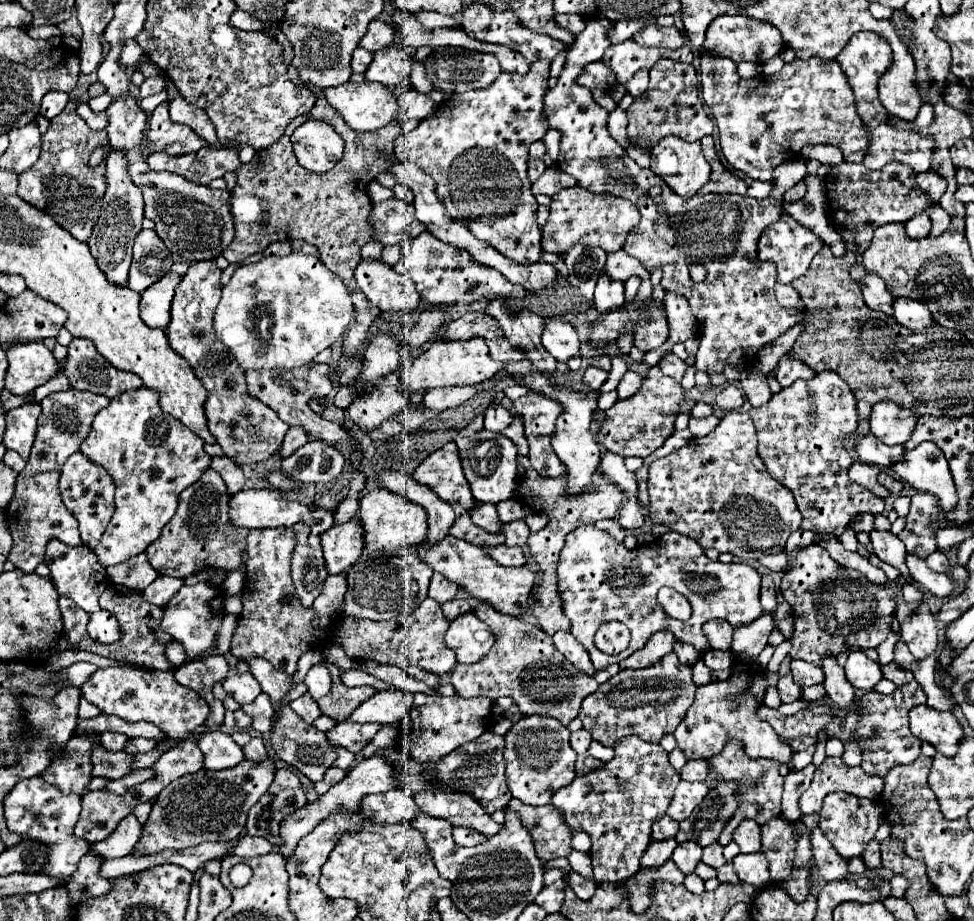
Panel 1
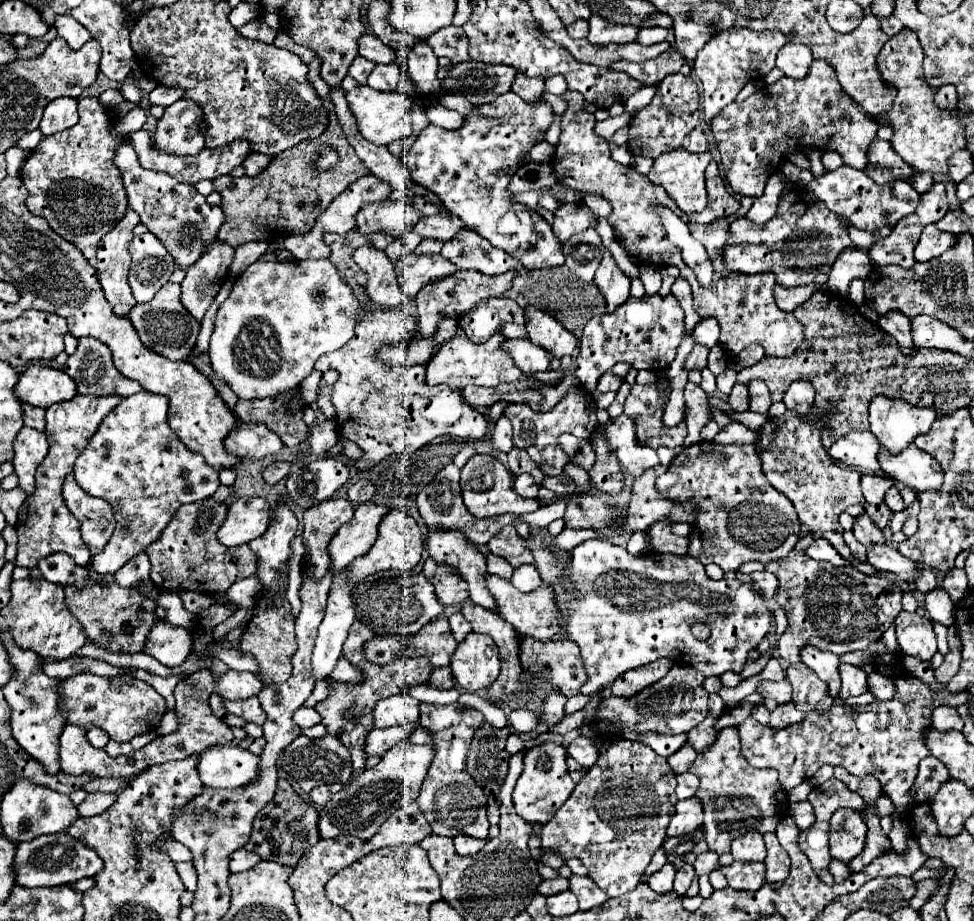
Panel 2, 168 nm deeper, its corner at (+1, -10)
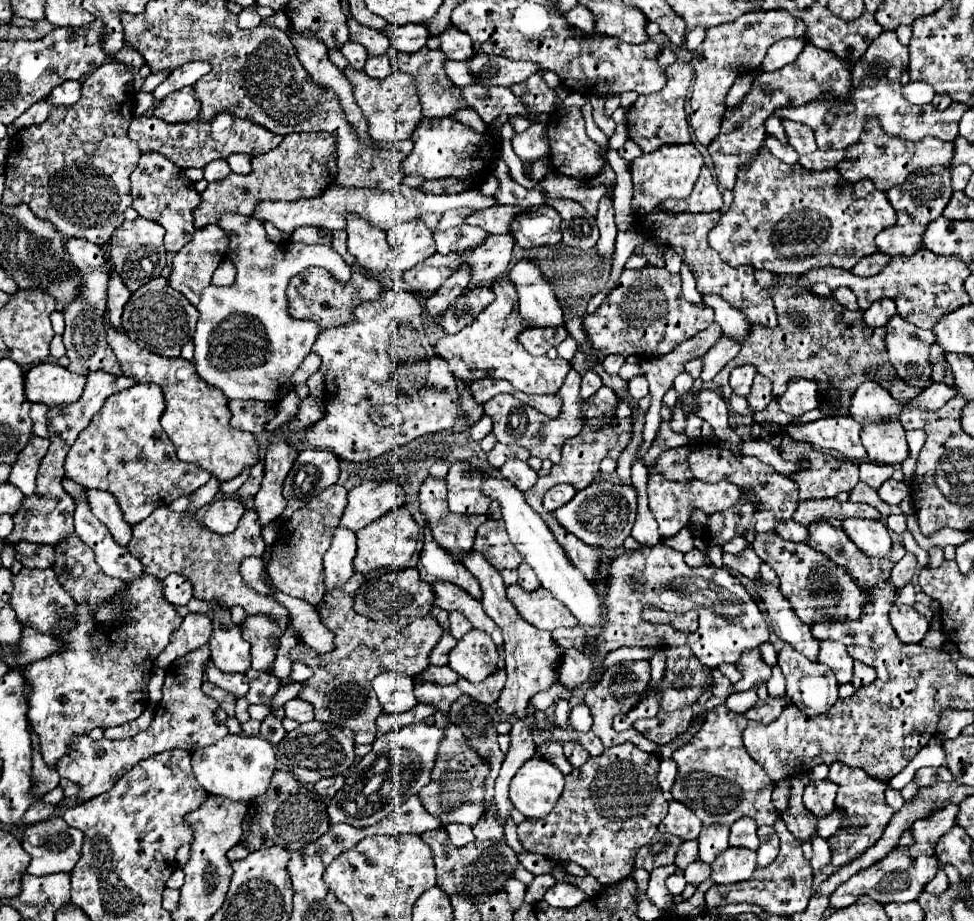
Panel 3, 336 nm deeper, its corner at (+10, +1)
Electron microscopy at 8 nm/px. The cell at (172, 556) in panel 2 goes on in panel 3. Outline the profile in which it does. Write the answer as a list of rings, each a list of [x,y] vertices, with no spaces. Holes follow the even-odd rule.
[[[158,506],[146,520],[132,526],[132,540],[128,552],[144,564],[144,570],[158,580],[164,580],[168,574],[176,572],[186,576],[194,586],[194,596],[224,608],[242,606],[246,614],[272,614],[280,622],[282,632],[286,630],[288,610],[280,606],[274,598],[252,592],[240,578],[238,566],[248,556],[262,556],[266,548],[264,538],[260,536],[260,524],[256,522],[256,512],[248,510],[240,520],[240,526],[228,534],[220,536],[208,530],[196,520],[194,512],[174,512],[170,506]]]

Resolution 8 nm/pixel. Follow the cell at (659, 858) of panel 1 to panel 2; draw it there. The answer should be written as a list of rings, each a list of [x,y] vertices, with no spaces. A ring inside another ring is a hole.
[[[663,865],[661,871],[653,873],[649,879],[649,887],[655,893],[671,893],[673,891],[673,879],[675,879],[675,867],[673,865]]]

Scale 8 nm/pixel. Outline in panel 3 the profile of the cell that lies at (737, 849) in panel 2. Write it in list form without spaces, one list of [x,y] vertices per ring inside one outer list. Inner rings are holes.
[[[748,816],[736,820],[730,826],[730,846],[742,846],[750,850],[758,850],[758,836],[756,836],[756,822]]]

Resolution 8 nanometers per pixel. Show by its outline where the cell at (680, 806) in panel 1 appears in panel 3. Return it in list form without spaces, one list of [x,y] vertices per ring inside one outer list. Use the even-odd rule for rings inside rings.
[[[670,800],[670,810],[668,810],[666,818],[660,822],[658,830],[676,834],[682,840],[694,840],[694,838],[698,838],[702,826],[700,826],[700,820],[696,818],[696,814],[692,814],[692,810],[686,804],[682,804],[678,800]]]

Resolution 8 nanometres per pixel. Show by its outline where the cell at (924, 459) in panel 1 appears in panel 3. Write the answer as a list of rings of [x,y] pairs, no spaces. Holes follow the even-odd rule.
[[[898,420],[862,424],[862,444],[868,452],[868,458],[878,464],[898,466],[910,454],[906,430]]]

